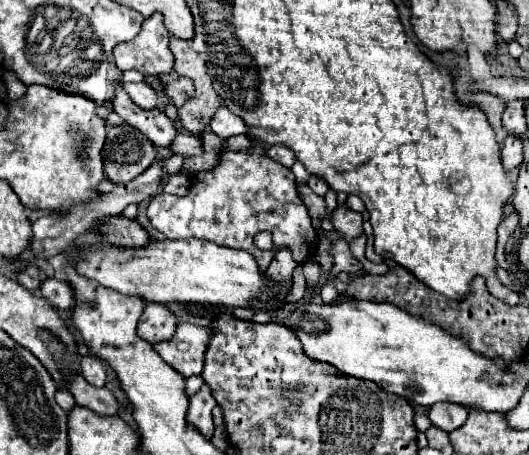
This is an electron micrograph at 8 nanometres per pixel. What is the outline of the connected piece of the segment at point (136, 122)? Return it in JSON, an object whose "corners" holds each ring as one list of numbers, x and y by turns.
{"corners":[[116,86,116,98,112,100,112,108,126,124,130,124,136,130,140,130,142,134,146,134,148,140,154,142,154,146,168,146,176,136,176,128,164,112,160,112,156,108,144,110,140,106,136,106,128,98,128,94,124,94,124,90,120,90,120,86]]}

